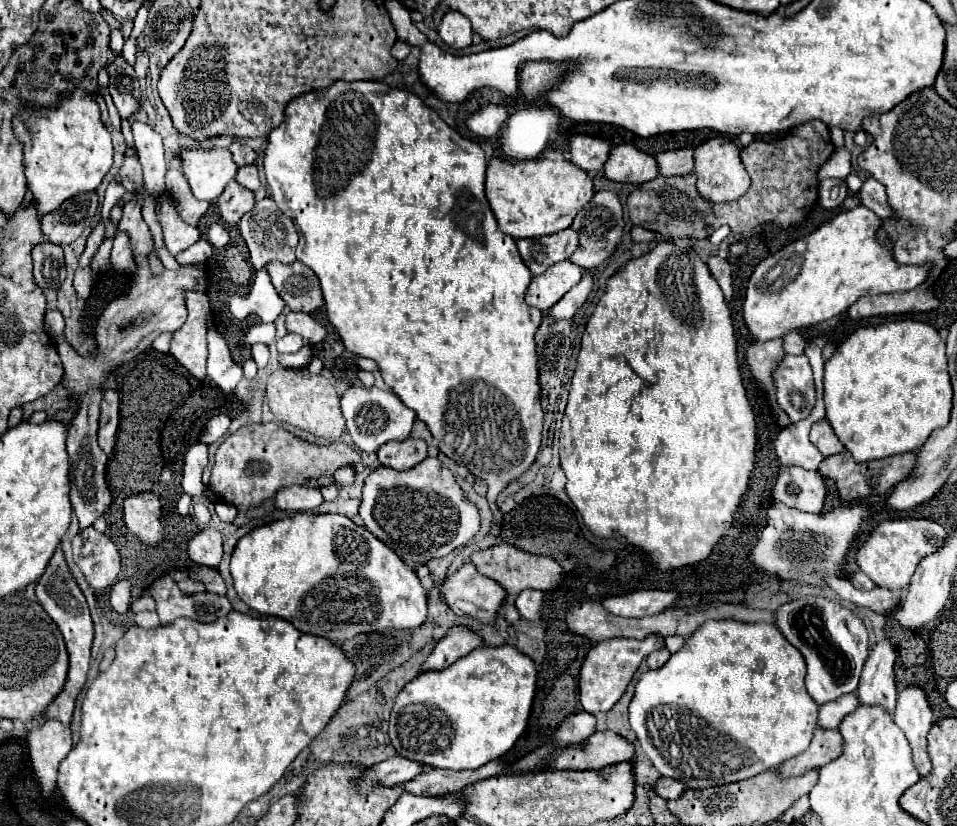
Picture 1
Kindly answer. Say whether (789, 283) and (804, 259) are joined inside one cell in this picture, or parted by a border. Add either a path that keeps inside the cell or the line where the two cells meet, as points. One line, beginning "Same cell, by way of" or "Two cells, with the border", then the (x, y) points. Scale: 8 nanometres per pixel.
Same cell, by way of (787, 267)

